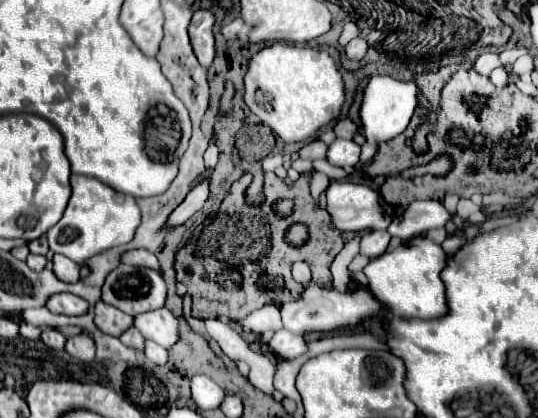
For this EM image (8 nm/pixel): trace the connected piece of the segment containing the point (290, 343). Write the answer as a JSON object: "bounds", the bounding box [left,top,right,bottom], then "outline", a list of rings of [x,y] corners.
{"bounds":[268,329,306,359],"outline":[[[280,329],[272,335],[272,339],[268,341],[268,347],[278,357],[294,359],[306,351],[306,341],[300,335],[294,335],[286,329]]]}

